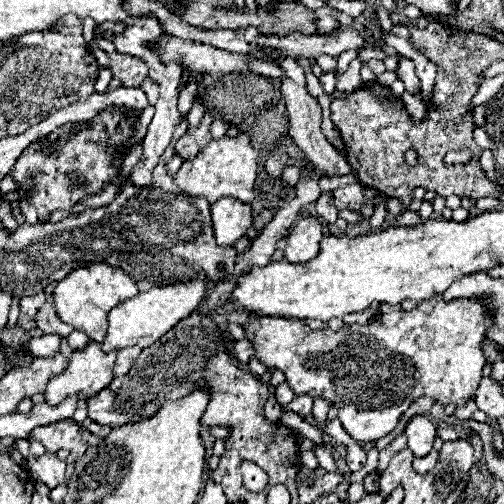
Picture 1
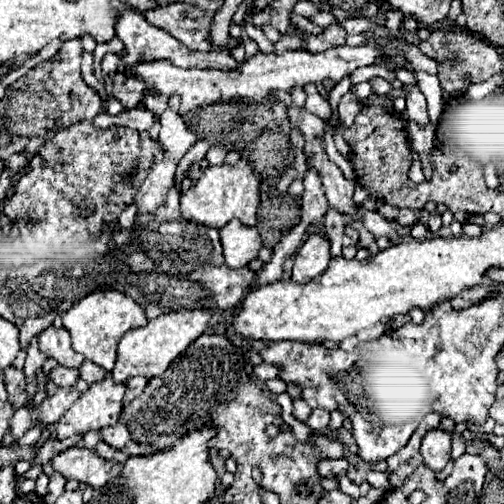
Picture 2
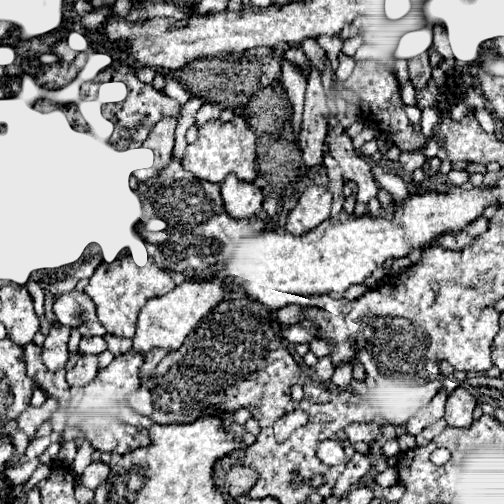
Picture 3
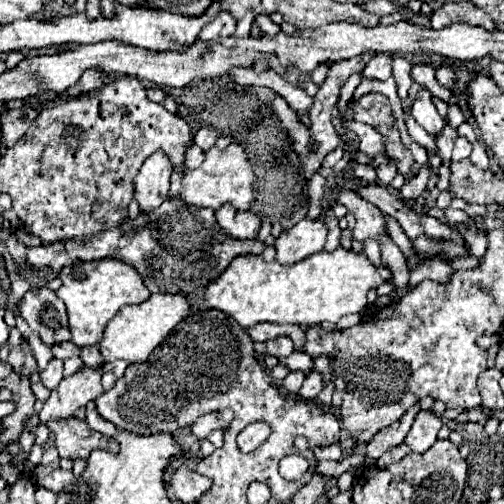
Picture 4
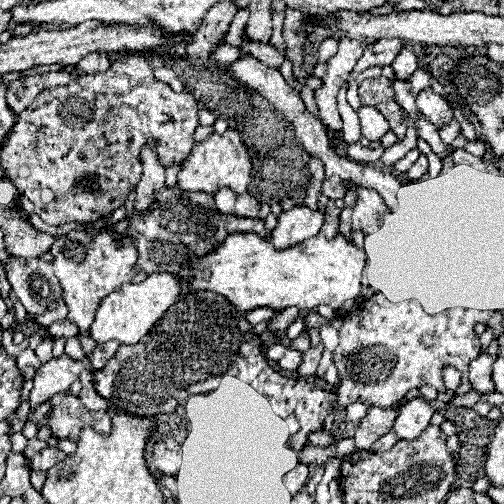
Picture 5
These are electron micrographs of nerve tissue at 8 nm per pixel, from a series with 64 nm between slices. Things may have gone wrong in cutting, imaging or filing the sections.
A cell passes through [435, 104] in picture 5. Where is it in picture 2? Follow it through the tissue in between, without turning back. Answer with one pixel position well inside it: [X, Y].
[418, 110]

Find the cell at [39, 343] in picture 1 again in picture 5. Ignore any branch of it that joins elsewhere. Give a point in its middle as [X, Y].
[63, 329]

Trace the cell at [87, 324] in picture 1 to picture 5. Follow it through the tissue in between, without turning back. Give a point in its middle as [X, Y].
[90, 267]

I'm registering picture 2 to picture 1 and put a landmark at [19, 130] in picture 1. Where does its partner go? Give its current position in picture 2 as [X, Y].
[22, 160]

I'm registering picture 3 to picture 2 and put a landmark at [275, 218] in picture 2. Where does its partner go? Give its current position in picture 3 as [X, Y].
[274, 170]

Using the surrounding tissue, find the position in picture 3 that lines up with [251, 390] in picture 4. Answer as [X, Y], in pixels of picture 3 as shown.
[286, 375]

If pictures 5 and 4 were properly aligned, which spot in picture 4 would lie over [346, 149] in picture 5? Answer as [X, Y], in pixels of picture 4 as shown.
[348, 164]

